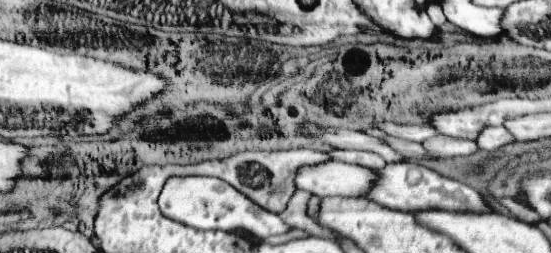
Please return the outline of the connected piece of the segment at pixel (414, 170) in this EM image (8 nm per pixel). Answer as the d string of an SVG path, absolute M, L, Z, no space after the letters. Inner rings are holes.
M413 161L393 163L393 165L383 167L383 171L375 171L375 173L379 175L379 183L375 183L375 187L371 187L367 197L379 205L385 205L385 207L391 207L397 211L407 211L407 213L429 211L429 209L455 211L455 213L487 213L487 211L491 211L491 207L483 201L483 197L469 185L447 179Z

